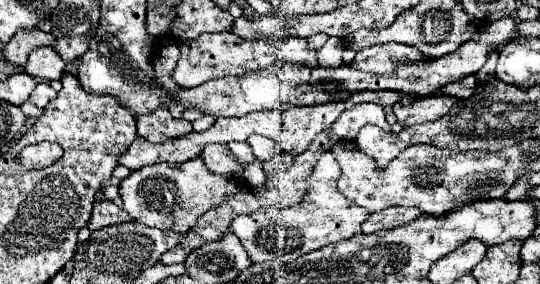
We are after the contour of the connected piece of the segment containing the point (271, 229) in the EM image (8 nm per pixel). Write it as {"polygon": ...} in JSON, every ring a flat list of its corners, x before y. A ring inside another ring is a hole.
{"polygon":[[326,151,320,155,316,167,312,169,306,181,308,185,306,195,302,197,300,203,292,207,268,207,256,213,234,217,230,227,242,241,252,263,264,263,264,261,292,263,300,255,344,241,362,231,360,225,368,219,368,213,362,207,356,207,350,199,346,199,338,191,336,181,340,177,340,171,342,169,334,153]]}

